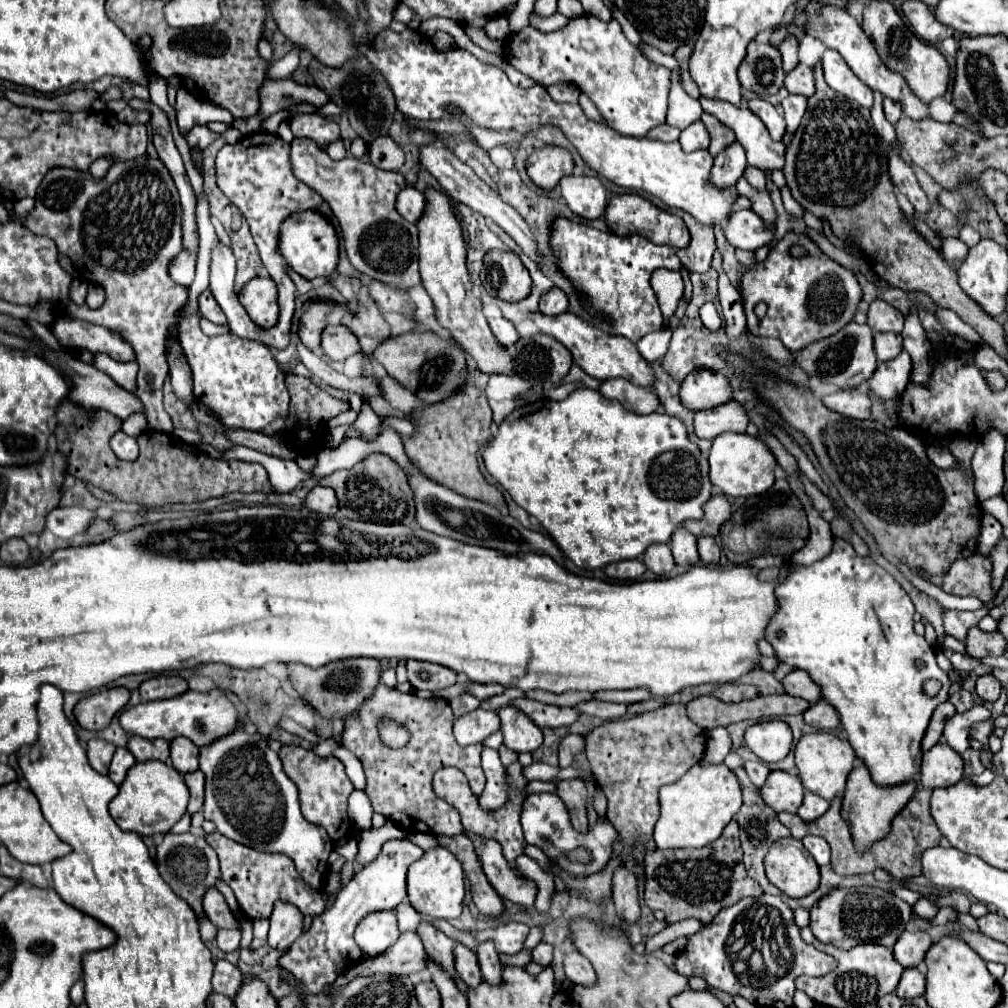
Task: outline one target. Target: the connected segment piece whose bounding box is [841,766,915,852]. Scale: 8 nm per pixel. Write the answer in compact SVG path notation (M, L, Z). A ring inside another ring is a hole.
M865 766L851 770L847 778L847 788L843 794L841 816L847 818L857 852L867 852L877 840L883 840L889 834L893 818L897 816L897 812L901 812L901 808L907 804L913 792L915 792L915 782L907 782L901 786L893 786L893 788L879 788L873 784Z

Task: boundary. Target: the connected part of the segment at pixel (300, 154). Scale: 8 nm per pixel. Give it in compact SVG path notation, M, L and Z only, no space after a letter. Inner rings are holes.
M293 138L291 142L293 174L311 186L331 206L341 226L341 236L349 262L361 274L391 284L399 290L409 290L421 284L419 258L413 248L419 248L419 230L397 214L395 200L407 180L399 172L385 172L357 158L331 160L327 152L309 138Z

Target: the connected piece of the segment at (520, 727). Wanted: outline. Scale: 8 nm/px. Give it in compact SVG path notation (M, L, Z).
M505 706L499 712L501 732L505 736L505 746L517 754L535 752L543 744L543 732L537 728L523 712L513 706Z

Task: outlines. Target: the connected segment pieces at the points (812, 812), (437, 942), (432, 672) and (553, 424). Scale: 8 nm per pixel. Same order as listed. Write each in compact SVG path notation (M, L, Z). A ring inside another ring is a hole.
M805 792L805 800L803 800L803 804L801 804L801 808L799 808L797 814L803 820L813 822L813 820L817 820L819 816L823 816L829 810L829 804L831 804L829 800L821 798L821 796L813 794L813 792Z
M423 920L419 924L417 934L421 936L429 958L433 962L441 964L441 968L445 968L445 972L449 972L449 976L453 976L453 982L457 984L459 992L467 994L469 992L469 986L457 976L457 970L453 968L453 944L457 944L457 940L445 936L441 930L437 930L435 926L431 926L427 920Z
M407 660L405 662L409 682L415 690L441 690L457 682L457 674L441 664L431 664L431 662L421 662L421 660Z
M591 388L575 390L561 402L549 400L539 410L529 412L529 414L523 414L521 410L515 410L513 414L509 414L499 424L499 434L485 448L483 460L485 460L487 472L513 496L513 500L521 508L525 508L531 516L535 516L543 524L543 528L553 536L553 540L559 544L559 548L565 552L565 556L571 558L583 570L603 568L603 566L617 562L617 560L633 560L633 558L639 558L645 552L645 548L651 546L651 542L653 544L655 542L669 542L671 534L675 532L675 528L681 522L685 522L689 518L699 520L703 516L701 506L711 498L711 488L713 488L713 484L709 480L709 464L707 464L705 456L701 454L699 446L689 440L683 420L669 416L669 414L659 414L659 412L653 412L647 416L629 412L621 406L619 400L609 400L609 398L601 396L599 390L591 390Z

